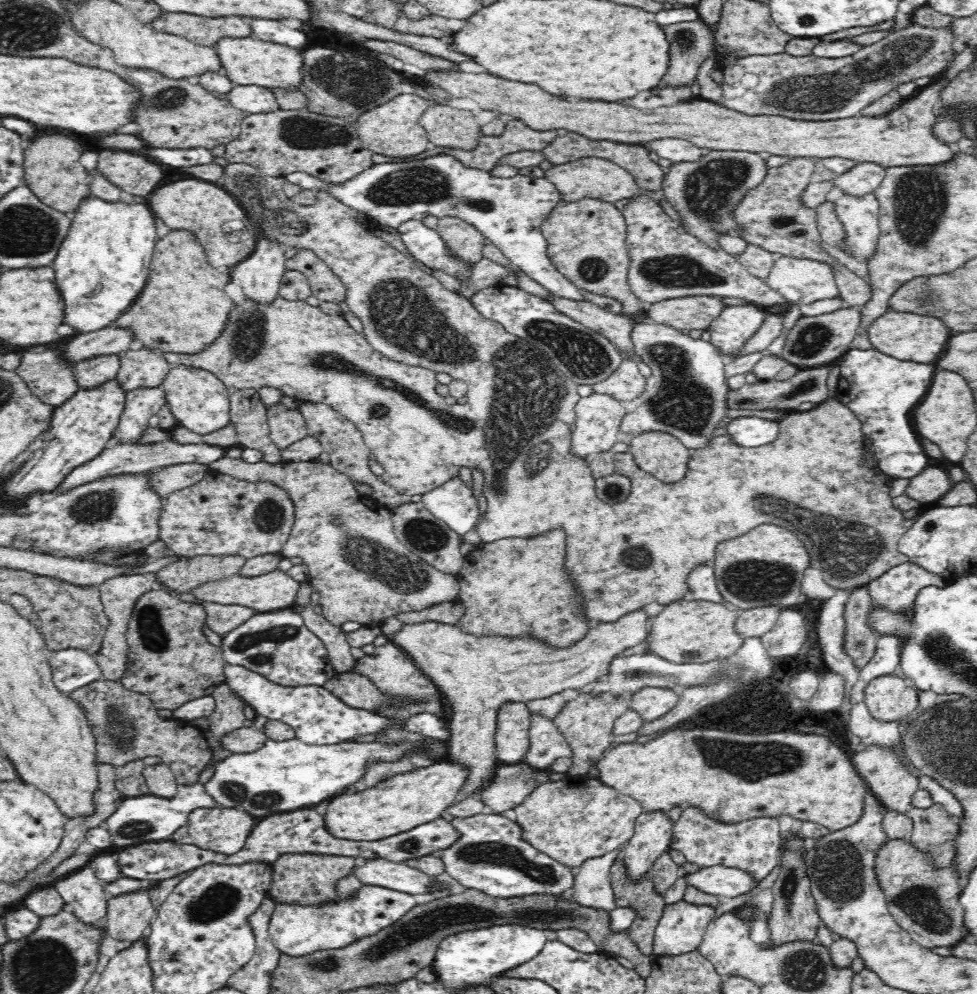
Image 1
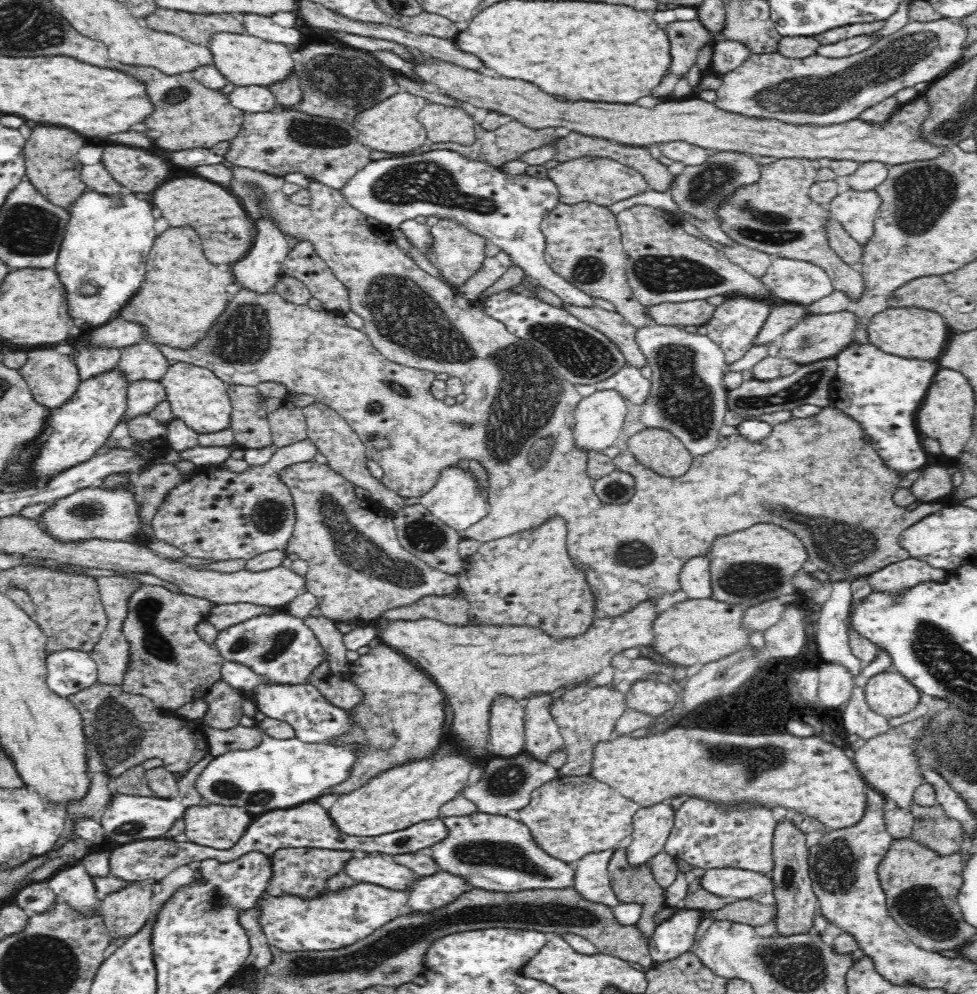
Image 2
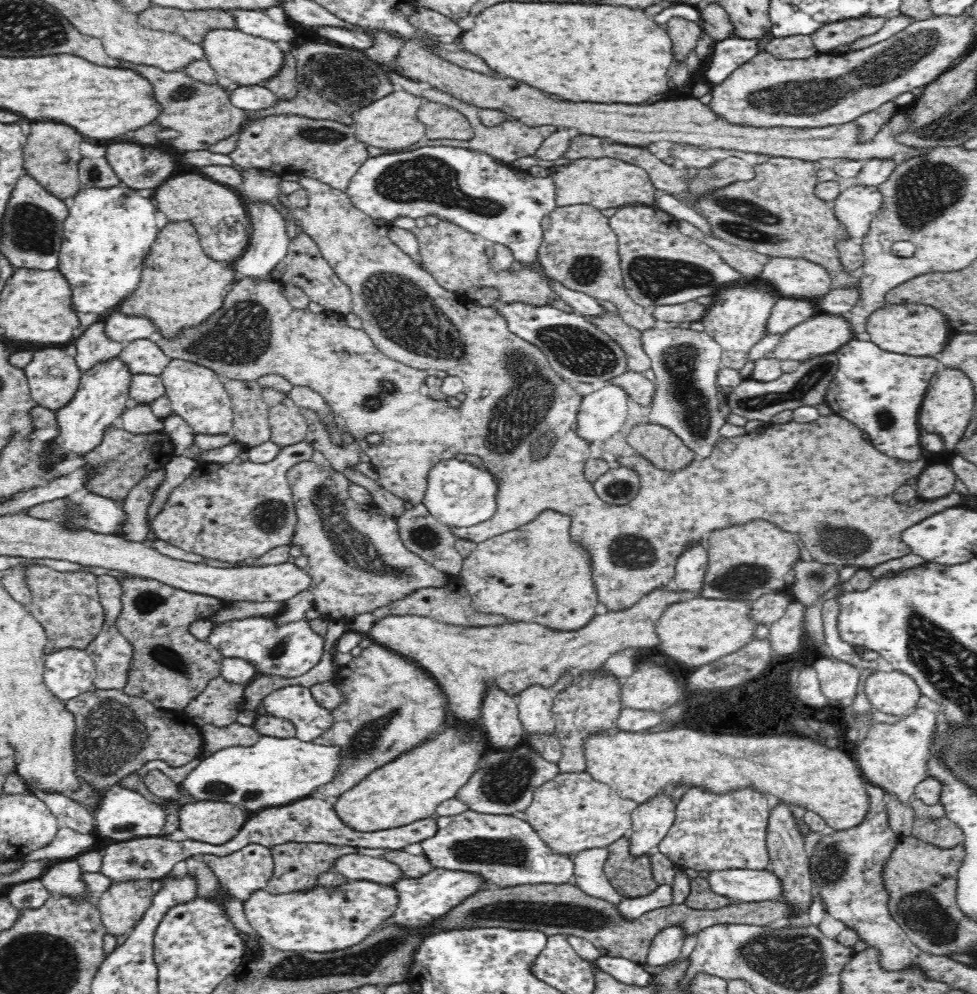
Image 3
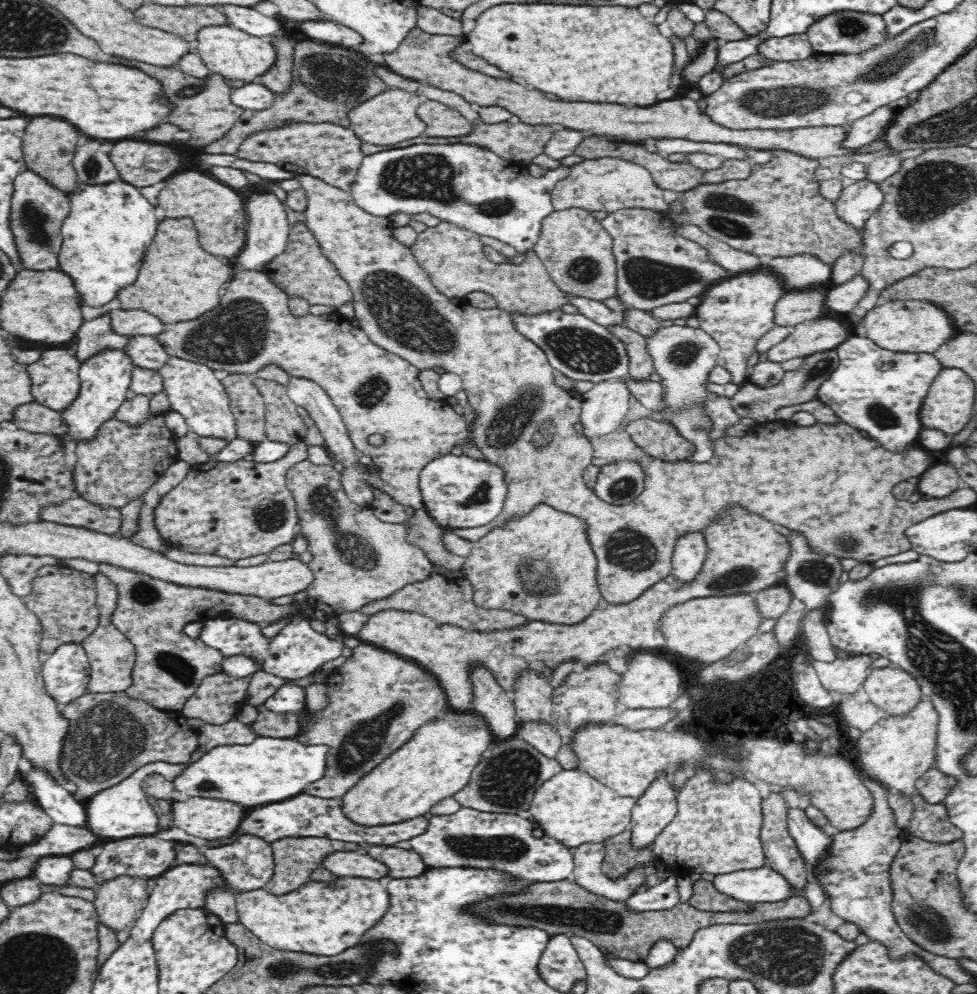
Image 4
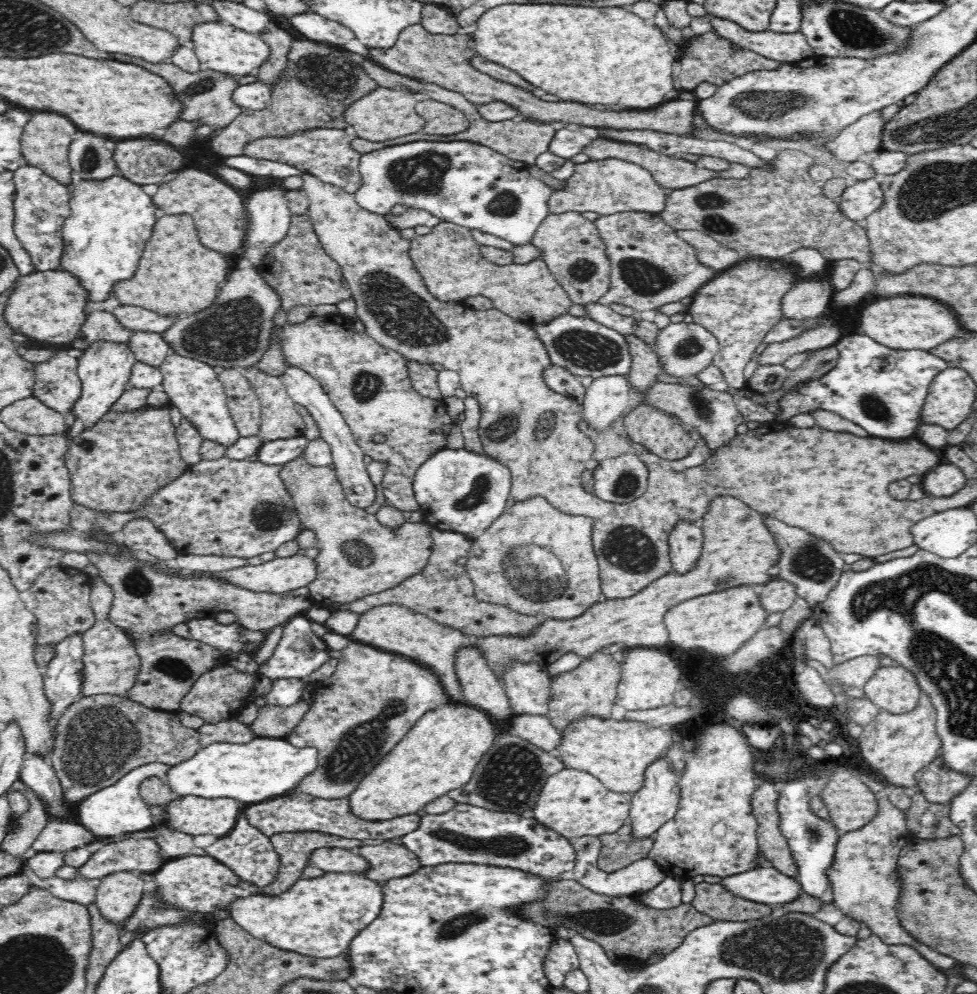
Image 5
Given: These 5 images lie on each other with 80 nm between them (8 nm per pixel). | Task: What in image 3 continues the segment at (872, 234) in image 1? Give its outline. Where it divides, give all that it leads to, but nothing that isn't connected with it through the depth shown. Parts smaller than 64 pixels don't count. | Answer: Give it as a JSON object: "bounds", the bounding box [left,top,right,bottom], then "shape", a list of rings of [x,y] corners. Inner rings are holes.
{"bounds":[830,184,882,241],"shape":[[[851,184],[848,188],[844,188],[830,204],[835,217],[840,221],[842,227],[846,229],[848,236],[861,241],[868,234],[870,223],[880,210],[882,202],[882,193],[877,187]]]}

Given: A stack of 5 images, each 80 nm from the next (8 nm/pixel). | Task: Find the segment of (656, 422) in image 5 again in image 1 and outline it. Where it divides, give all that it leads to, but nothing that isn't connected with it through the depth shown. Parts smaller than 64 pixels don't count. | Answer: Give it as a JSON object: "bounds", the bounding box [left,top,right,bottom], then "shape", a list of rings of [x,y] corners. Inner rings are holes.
{"bounds":[628,432,691,484],"shape":[[[643,432],[631,436],[628,443],[636,464],[645,473],[668,484],[685,477],[691,451],[679,438],[663,432]]]}

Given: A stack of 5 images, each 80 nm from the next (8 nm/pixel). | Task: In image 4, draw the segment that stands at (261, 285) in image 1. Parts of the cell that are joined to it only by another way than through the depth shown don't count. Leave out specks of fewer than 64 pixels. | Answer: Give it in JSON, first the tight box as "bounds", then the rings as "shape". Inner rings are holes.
{"bounds":[237,193,290,273],"shape":[[[260,193],[256,198],[250,199],[245,204],[249,219],[247,237],[243,249],[238,255],[237,264],[243,270],[254,270],[255,273],[263,273],[263,270],[279,255],[284,252],[290,234],[290,224],[286,217],[284,204],[278,200],[274,193]]]}

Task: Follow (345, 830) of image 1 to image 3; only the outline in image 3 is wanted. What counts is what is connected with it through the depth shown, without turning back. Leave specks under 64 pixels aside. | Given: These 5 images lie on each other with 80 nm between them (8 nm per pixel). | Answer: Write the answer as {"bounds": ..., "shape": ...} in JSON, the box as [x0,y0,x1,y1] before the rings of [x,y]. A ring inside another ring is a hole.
{"bounds":[333,685,526,833],"shape":[[[492,685],[483,698],[481,708],[484,729],[457,724],[442,726],[434,738],[374,770],[366,780],[338,797],[338,802],[333,805],[338,819],[355,832],[372,833],[431,818],[442,802],[456,798],[468,783],[487,748],[509,751],[526,743],[517,701],[517,698]]]}

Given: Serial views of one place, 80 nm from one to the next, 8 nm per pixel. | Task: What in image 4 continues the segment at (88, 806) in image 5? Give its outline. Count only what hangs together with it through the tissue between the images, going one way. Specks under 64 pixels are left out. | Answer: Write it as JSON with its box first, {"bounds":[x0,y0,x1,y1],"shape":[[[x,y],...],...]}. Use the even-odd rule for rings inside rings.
{"bounds":[85,761,188,840],"shape":[[[162,761],[142,766],[132,776],[128,776],[123,782],[102,790],[94,797],[85,800],[88,812],[88,830],[98,837],[111,838],[113,840],[138,837],[144,835],[156,835],[159,828],[159,818],[151,805],[146,800],[144,782],[151,776],[161,775],[168,781],[174,782],[176,777],[184,774],[188,765],[172,765]]]}

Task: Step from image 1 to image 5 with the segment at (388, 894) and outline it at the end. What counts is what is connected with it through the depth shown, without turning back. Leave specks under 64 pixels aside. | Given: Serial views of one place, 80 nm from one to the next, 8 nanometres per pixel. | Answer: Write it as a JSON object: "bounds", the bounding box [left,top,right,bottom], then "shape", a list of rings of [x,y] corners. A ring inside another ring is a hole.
{"bounds":[231,873,384,958],"shape":[[[325,873],[311,879],[300,879],[292,889],[280,895],[256,895],[238,898],[232,906],[231,918],[254,937],[282,950],[316,958],[334,958],[348,950],[350,943],[361,930],[379,917],[384,905],[382,882],[370,880],[365,874]]]}

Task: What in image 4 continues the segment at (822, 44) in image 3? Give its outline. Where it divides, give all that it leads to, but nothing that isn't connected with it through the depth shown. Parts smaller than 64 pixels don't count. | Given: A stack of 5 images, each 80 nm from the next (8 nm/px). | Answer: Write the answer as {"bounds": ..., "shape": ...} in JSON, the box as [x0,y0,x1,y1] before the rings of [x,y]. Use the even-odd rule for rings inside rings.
{"bounds":[805,12,887,54],"shape":[[[842,12],[822,17],[805,32],[813,51],[822,54],[858,54],[887,40],[881,14]]]}

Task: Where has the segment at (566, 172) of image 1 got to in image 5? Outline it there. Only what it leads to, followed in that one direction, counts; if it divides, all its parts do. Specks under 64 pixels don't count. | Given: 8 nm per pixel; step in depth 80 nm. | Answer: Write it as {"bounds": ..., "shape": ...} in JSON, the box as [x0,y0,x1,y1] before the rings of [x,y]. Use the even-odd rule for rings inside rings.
{"bounds":[548,158,666,216],"shape":[[[618,158],[589,160],[575,164],[570,178],[564,180],[562,188],[556,188],[548,198],[549,214],[574,212],[598,212],[608,216],[618,212],[636,210],[638,212],[660,213],[666,206],[664,187],[658,185],[654,177],[643,166]]]}

